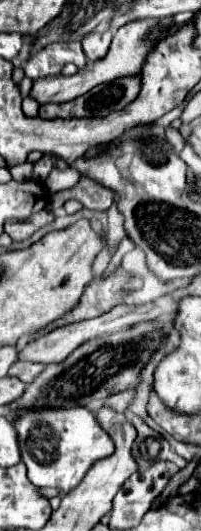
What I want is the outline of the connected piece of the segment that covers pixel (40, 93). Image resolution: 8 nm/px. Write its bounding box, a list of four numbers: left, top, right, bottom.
[29,19,173,105]

